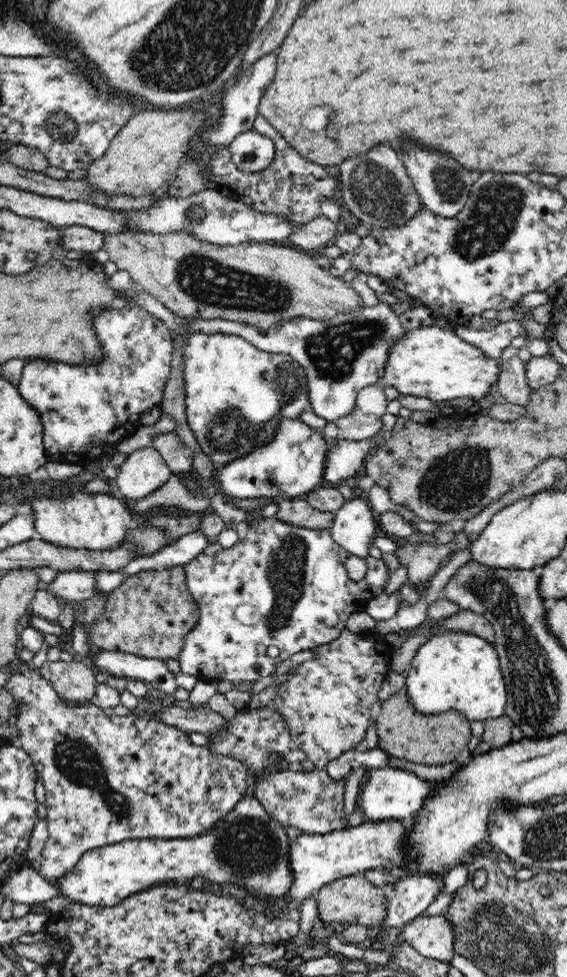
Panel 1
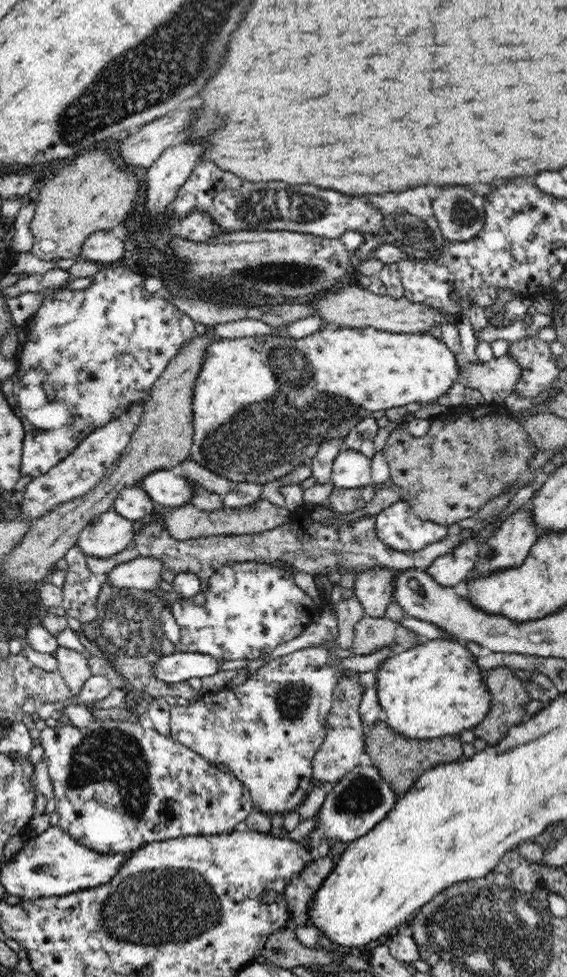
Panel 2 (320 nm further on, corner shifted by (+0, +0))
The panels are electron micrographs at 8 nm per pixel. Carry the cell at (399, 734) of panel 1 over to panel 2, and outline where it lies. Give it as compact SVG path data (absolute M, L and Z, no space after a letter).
M379 720L366 730L364 751L370 756L371 765L378 769L384 783L388 783L391 790L400 796L410 791L425 770L462 760L462 744L458 735L428 740L410 740L397 734L385 722Z

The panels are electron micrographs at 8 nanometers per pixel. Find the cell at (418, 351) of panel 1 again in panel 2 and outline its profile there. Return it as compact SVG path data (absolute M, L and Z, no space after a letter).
M371 327L320 329L303 338L275 337L270 335L246 336L244 338L220 339L208 345L202 370L197 378L193 394L193 443L191 458L204 468L232 482L248 482L265 485L276 478L286 476L296 466L311 465L320 445L330 439L346 438L347 434L362 420L372 417L372 412L395 406L407 406L413 402L434 403L446 394L458 381L456 356L430 333L395 333Z

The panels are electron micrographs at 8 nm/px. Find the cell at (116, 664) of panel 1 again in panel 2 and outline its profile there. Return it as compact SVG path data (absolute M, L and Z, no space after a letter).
M177 652L172 656L163 656L156 666L156 677L164 683L184 682L190 678L204 679L218 674L224 661L206 654Z

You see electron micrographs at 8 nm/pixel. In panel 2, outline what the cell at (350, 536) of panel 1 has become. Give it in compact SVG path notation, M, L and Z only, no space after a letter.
M342 449L336 456L331 474L332 482L340 488L362 488L372 482L371 460L362 452Z

